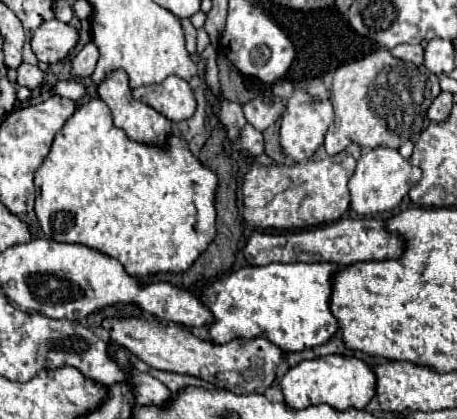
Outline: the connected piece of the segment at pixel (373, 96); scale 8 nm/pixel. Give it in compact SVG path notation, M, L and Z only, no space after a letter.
M377 49L359 61L341 65L333 74L330 99L333 101L335 118L323 144L327 155L336 155L353 142L371 149L399 149L405 141L419 133L425 113L439 91L437 77L425 65L417 67L401 61L393 57L389 49Z

